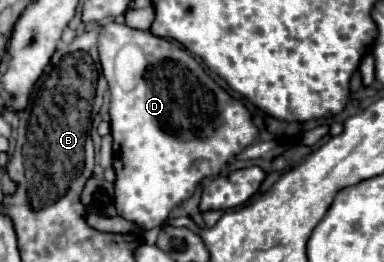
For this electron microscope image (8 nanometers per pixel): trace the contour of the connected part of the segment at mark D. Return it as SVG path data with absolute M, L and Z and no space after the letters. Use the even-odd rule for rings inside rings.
M110 23L100 31L98 51L102 71L110 87L116 209L120 217L134 221L140 229L148 231L162 225L176 205L190 199L204 177L218 175L228 159L252 145L258 137L258 129L252 123L252 115L246 105L212 81L184 47L180 49L168 39L154 37L150 31ZM128 43L138 45L152 67L152 71L146 71L150 73L150 77L146 77L150 81L144 81L142 89L134 87L126 91L116 87L114 59Z

